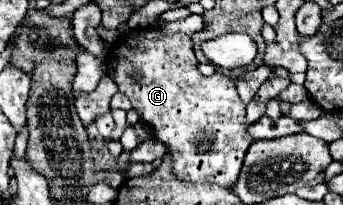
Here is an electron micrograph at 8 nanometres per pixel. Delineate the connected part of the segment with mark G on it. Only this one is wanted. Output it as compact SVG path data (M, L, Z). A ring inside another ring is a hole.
M152 28L130 30L118 38L108 54L108 74L126 94L142 122L152 128L154 138L170 146L174 158L174 174L182 180L200 182L200 176L224 188L234 188L240 176L242 160L254 142L246 134L246 108L236 92L234 80L216 72L206 78L196 68L194 42L190 36L162 36ZM128 72L142 72L142 80L128 78Z

